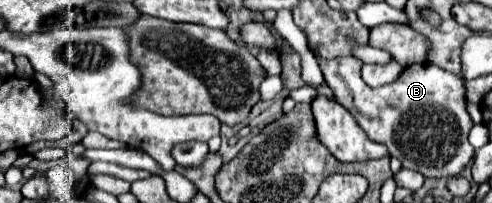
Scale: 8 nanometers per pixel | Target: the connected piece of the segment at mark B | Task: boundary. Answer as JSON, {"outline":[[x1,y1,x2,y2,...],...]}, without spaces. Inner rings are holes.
{"outline":[[354,56,324,60,320,68,336,102,354,116,370,140,384,144,390,156,402,162,402,168,416,170,426,178,458,176,472,160,474,148,468,142,468,132,474,124,466,112,462,80,456,74,432,64,412,64,394,82,370,88,360,78,362,62]]}

